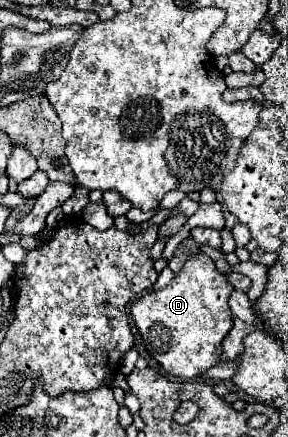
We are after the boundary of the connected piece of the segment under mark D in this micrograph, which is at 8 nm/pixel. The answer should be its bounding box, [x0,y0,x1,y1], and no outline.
[131,253,233,377]

